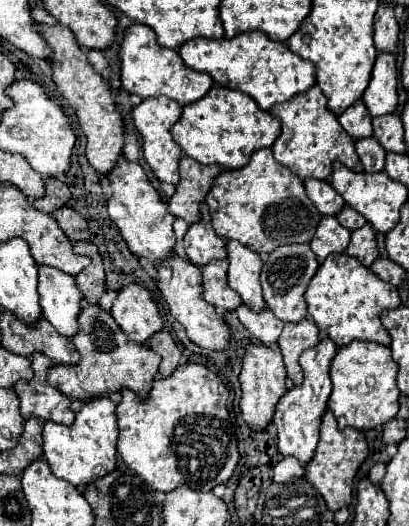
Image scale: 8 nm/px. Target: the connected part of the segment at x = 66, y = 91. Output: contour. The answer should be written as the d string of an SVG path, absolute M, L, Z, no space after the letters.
M35 23L33 25L41 37L47 41L47 45L53 51L53 57L49 59L53 81L61 95L67 99L67 103L73 107L75 115L79 117L79 127L83 129L87 137L87 159L93 165L97 173L109 173L109 169L115 165L117 157L123 153L123 127L121 127L121 115L115 109L113 95L109 91L109 85L105 79L93 69L93 65L87 61L85 51L73 41L73 35L63 25L45 25Z

